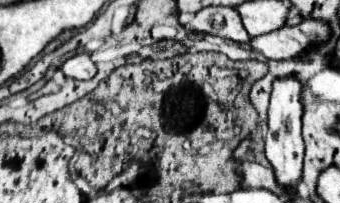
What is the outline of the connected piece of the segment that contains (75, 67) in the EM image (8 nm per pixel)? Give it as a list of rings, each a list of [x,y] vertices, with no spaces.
[[[75,54],[71,58],[67,58],[61,68],[59,68],[67,78],[75,78],[75,80],[89,80],[95,76],[97,68],[91,62],[91,58],[87,54]]]

